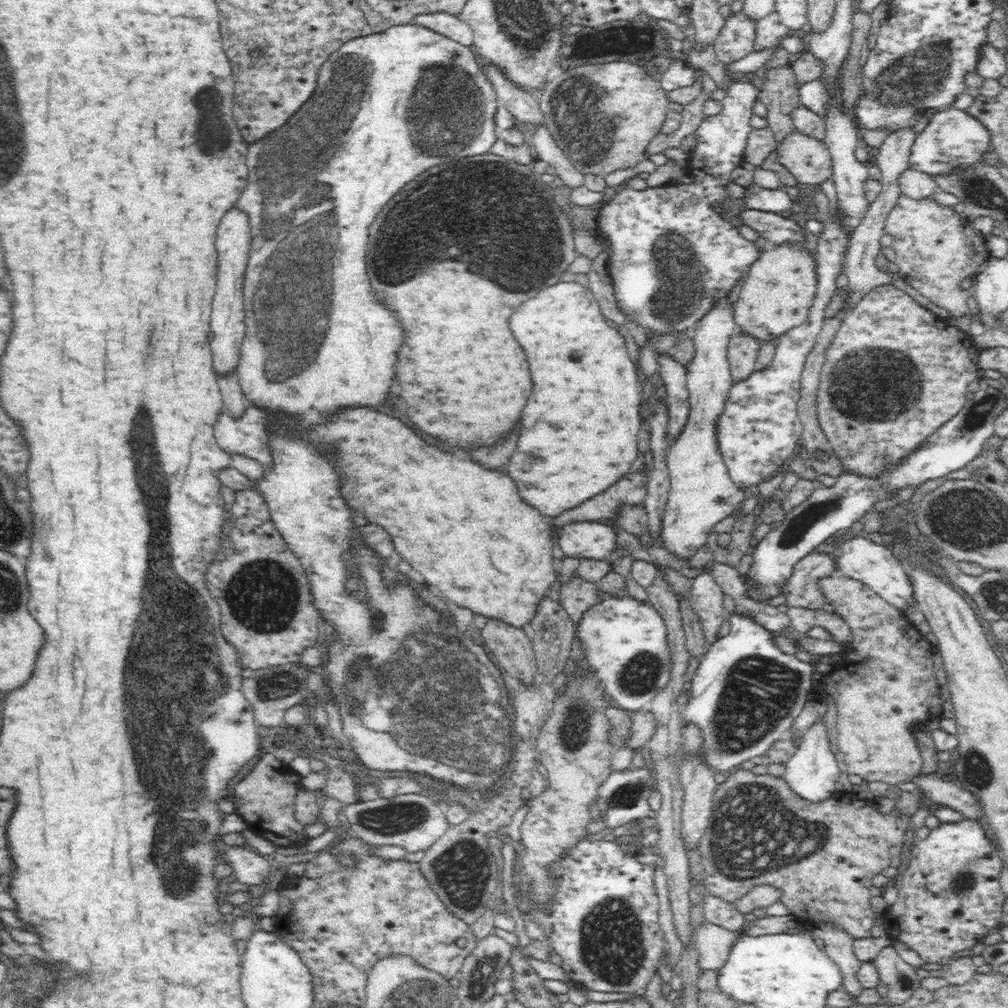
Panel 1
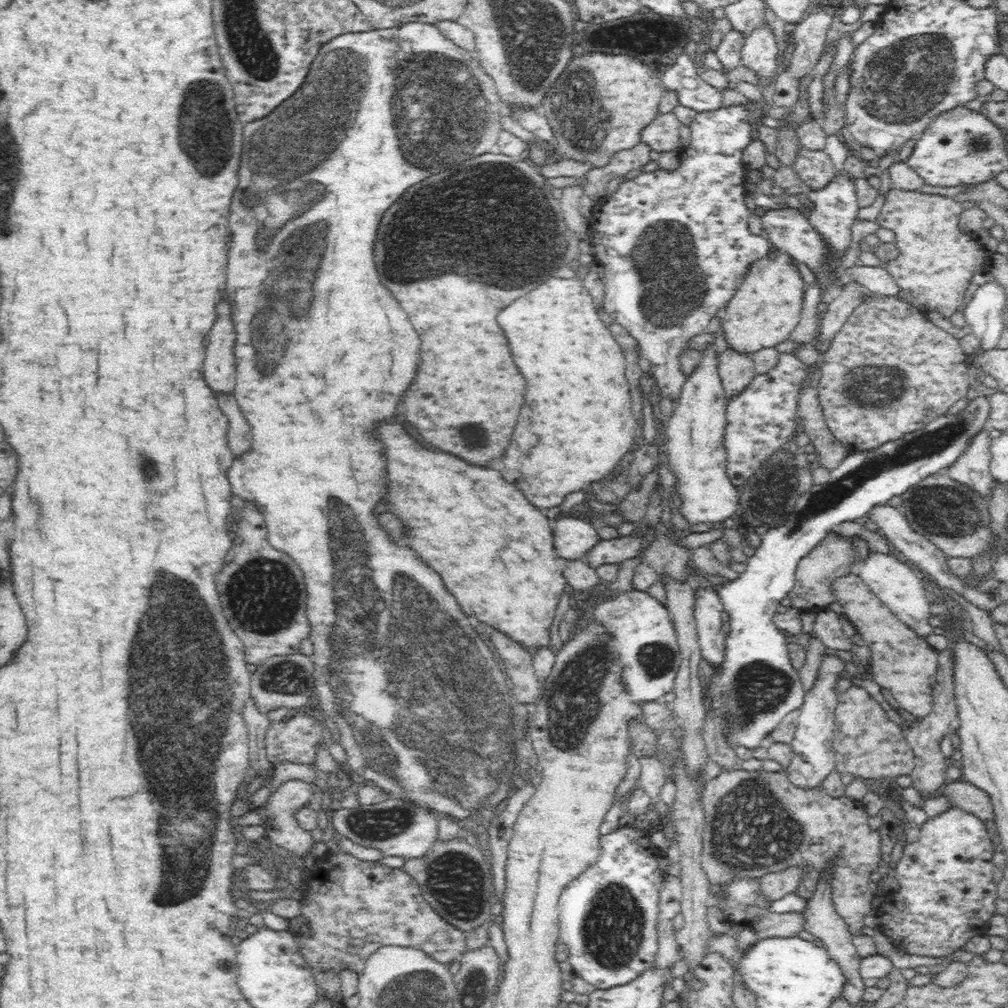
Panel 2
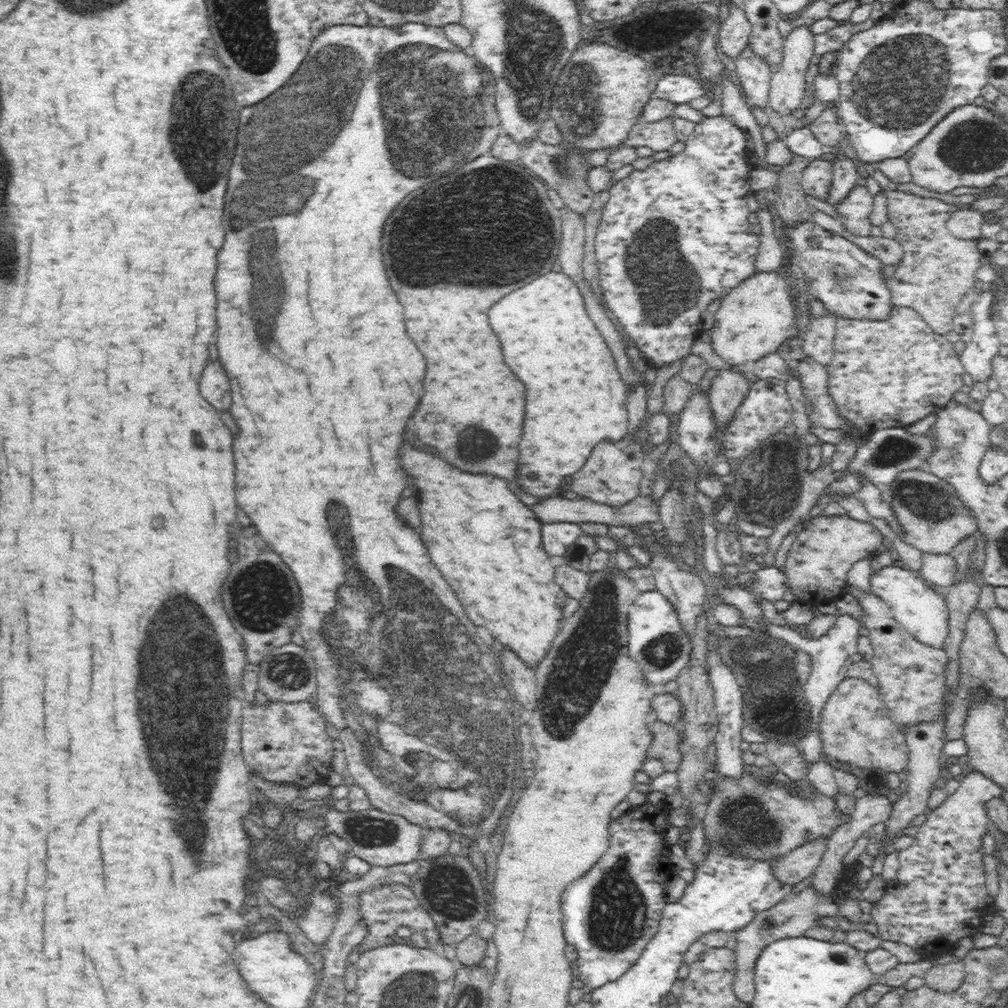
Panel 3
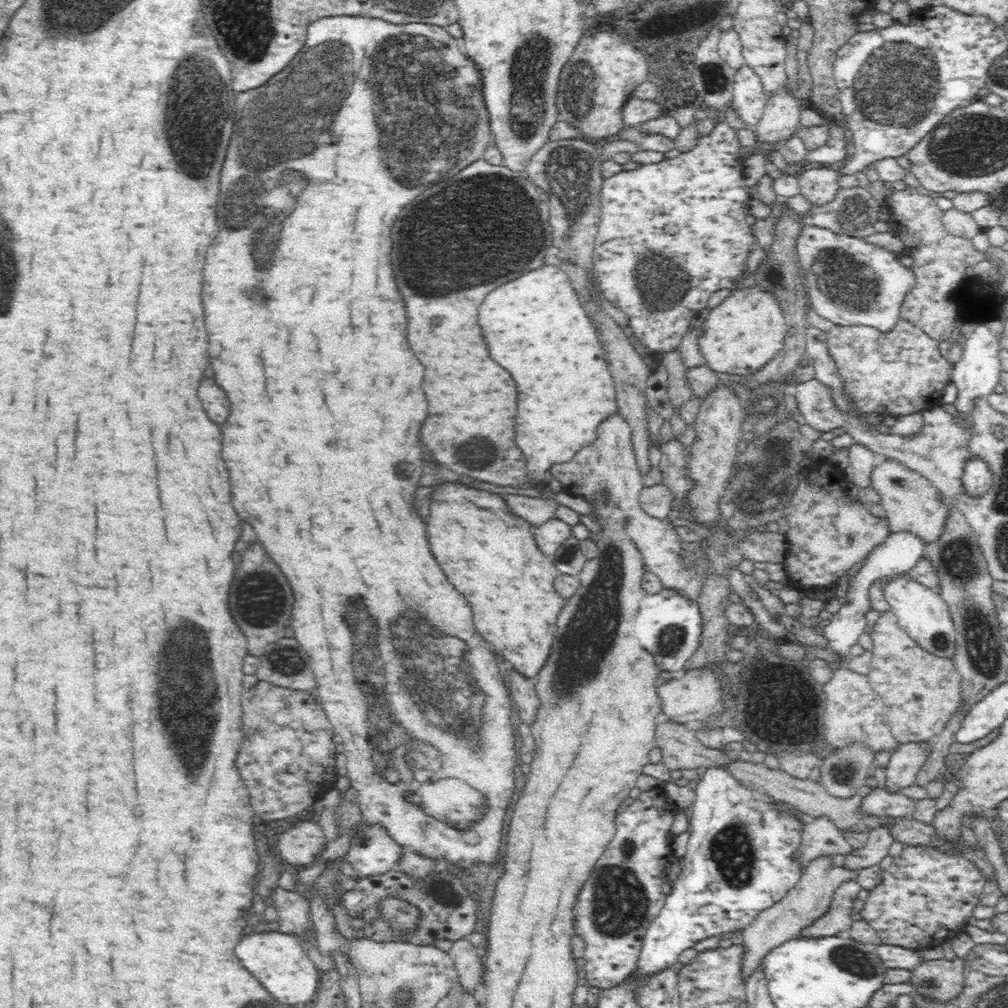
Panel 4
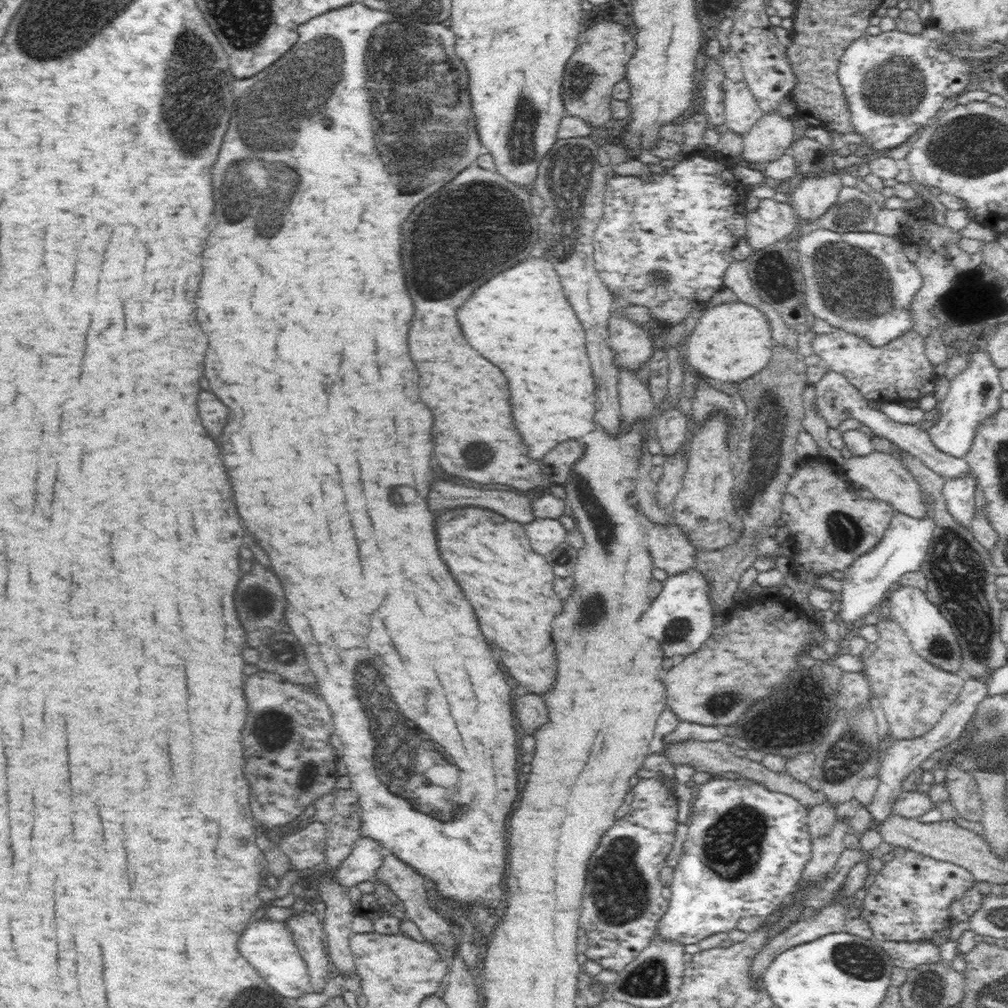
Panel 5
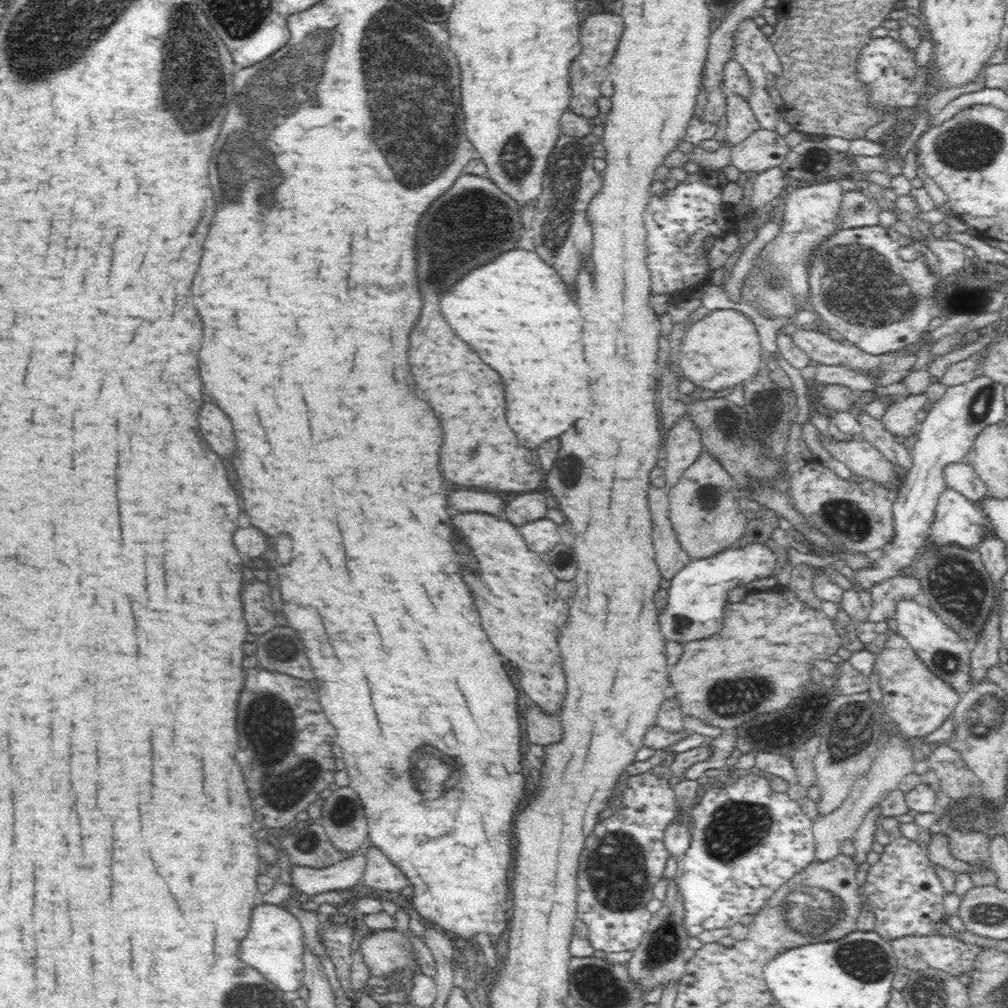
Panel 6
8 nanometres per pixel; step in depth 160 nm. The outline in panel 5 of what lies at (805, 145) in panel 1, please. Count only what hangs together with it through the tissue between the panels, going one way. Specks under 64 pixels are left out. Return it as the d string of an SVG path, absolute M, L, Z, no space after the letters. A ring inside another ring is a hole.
M835 172L803 176L790 197L790 204L801 220L816 220L837 200L843 187Z

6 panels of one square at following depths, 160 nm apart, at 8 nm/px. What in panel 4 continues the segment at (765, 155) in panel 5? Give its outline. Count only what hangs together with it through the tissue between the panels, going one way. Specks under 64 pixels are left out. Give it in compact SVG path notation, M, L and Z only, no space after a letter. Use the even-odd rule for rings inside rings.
M784 86L784 88L769 96L762 118L760 118L758 124L755 124L752 129L755 133L756 145L762 142L762 144L780 146L785 139L794 135L800 128L800 119L798 118L800 110L796 103L798 98L789 92L791 91L786 90L786 86Z

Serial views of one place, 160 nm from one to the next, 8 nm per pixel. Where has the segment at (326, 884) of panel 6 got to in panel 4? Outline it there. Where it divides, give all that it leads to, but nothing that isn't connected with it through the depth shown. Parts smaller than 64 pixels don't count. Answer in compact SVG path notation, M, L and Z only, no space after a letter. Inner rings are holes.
M358 822L346 832L354 834L344 855L360 877L384 874L397 868L404 846L400 846L380 825Z

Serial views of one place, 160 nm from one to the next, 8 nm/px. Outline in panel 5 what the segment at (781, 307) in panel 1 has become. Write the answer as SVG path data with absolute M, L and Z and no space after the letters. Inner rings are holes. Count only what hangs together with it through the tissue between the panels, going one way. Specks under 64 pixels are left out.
M737 301L705 308L695 324L694 330L688 336L688 363L698 370L699 376L738 384L760 372L762 368L772 362L773 348L776 344L771 337L771 330L770 321L766 319L766 315L752 305Z

